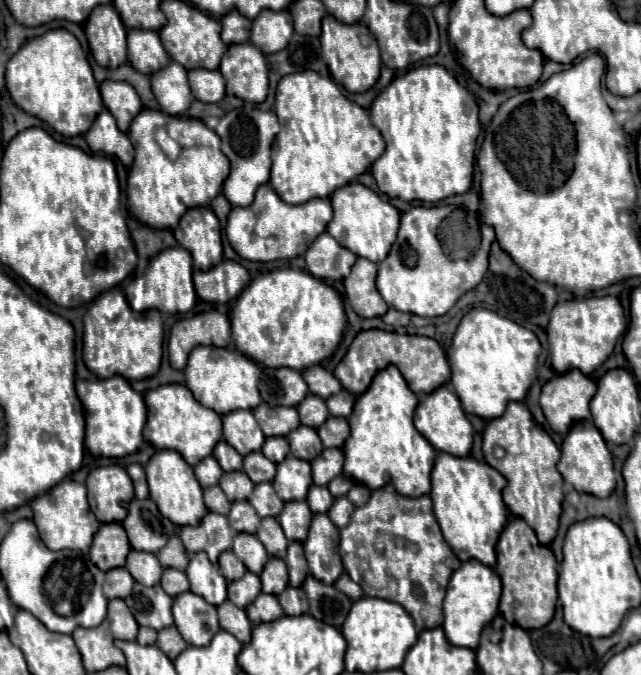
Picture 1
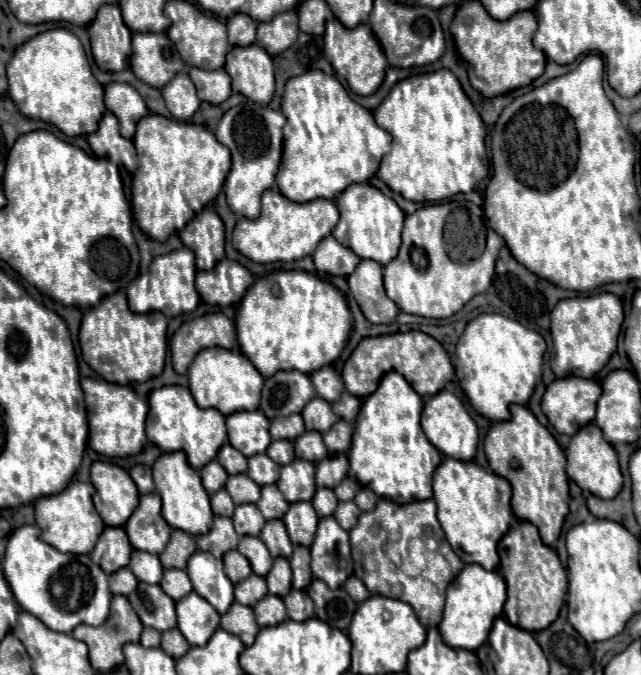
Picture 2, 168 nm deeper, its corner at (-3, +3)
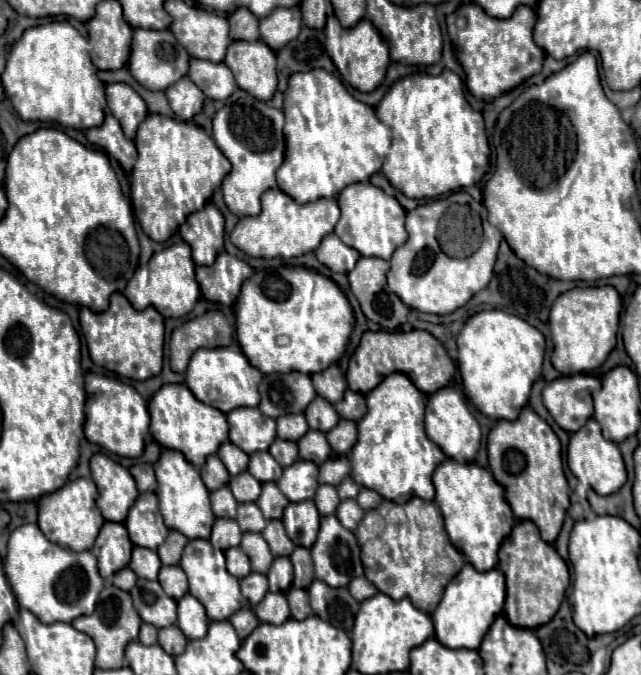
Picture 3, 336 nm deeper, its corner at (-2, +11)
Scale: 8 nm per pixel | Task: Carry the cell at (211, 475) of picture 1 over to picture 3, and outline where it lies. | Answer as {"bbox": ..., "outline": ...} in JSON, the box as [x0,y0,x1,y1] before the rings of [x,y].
{"bbox":[201,455,229,491],"outline":[[[217,455],[207,457],[207,463],[201,469],[201,477],[203,477],[203,483],[207,485],[209,491],[219,489],[229,481],[229,473],[227,473],[227,469],[223,469],[223,463],[219,461]]]}

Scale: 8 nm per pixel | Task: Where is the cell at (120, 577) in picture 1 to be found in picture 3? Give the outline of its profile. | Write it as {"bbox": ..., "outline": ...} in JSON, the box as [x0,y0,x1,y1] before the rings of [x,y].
{"bbox":[111,567,137,591],"outline":[[[123,567],[119,573],[115,573],[115,577],[111,577],[111,583],[123,591],[129,591],[135,585],[137,577],[129,567]]]}

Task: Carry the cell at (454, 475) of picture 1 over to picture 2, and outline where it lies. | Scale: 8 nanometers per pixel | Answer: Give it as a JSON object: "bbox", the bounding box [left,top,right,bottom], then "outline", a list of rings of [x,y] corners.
{"bbox":[432,457,512,571],"outline":[[[448,457],[434,471],[432,487],[434,501],[438,505],[438,521],[454,553],[464,563],[476,563],[488,571],[494,571],[500,561],[498,541],[508,531],[512,521],[508,481],[482,469],[474,461],[456,461]]]}

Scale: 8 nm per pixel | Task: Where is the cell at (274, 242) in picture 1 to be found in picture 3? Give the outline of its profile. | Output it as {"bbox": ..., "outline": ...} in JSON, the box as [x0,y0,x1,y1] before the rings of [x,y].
{"bbox":[229,189,339,257],"outline":[[[269,189],[261,197],[261,213],[255,217],[243,217],[231,231],[229,239],[235,247],[251,257],[299,257],[315,251],[321,239],[335,229],[339,221],[339,205],[335,199],[319,199],[311,203],[295,203],[281,189]]]}

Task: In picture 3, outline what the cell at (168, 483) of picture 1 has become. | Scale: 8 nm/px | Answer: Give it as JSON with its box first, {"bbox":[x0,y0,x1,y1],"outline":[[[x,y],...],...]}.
{"bbox":[153,449,215,539],"outline":[[[163,449],[159,461],[153,465],[157,475],[157,497],[159,497],[159,511],[165,519],[169,529],[177,529],[189,539],[209,539],[215,515],[209,503],[209,491],[203,485],[199,471],[181,455],[171,449]]]}

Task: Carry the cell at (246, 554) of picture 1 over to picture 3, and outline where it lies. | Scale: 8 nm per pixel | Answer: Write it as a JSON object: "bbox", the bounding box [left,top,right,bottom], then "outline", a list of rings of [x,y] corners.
{"bbox":[239,533,273,573],"outline":[[[243,533],[243,541],[241,541],[239,547],[251,559],[253,571],[257,571],[257,573],[269,571],[273,555],[271,555],[271,549],[269,549],[269,545],[267,545],[267,541],[263,539],[261,533]]]}

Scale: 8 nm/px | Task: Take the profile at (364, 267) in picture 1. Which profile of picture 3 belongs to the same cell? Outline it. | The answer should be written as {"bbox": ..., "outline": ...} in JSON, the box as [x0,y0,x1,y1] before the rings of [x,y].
{"bbox":[349,257,409,331],"outline":[[[361,257],[359,259],[359,265],[355,265],[355,269],[349,275],[349,283],[351,283],[351,291],[353,295],[357,297],[361,309],[363,309],[363,315],[367,319],[371,319],[373,323],[381,325],[383,329],[387,331],[397,331],[405,321],[407,321],[407,315],[409,315],[409,307],[403,305],[403,301],[389,291],[387,287],[387,275],[389,271],[389,263],[385,259],[379,259],[379,257]]]}

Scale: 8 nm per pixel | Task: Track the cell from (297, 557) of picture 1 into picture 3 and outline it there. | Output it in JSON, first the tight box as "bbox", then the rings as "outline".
{"bbox":[291,547,313,589],"outline":[[[297,547],[291,553],[291,563],[295,567],[295,579],[293,579],[293,587],[301,587],[307,589],[313,581],[313,561],[311,561],[311,553],[305,547]]]}

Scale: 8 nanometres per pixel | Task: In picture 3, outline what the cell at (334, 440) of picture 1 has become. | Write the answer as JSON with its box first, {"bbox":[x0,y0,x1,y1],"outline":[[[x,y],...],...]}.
{"bbox":[327,419,357,455],"outline":[[[341,419],[339,425],[335,425],[335,429],[331,429],[331,433],[327,433],[327,441],[331,445],[331,449],[339,455],[345,455],[351,451],[351,447],[357,441],[357,425],[355,421],[347,421]]]}

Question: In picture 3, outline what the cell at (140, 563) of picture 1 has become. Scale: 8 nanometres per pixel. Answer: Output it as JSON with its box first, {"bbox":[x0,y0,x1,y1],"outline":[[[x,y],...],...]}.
{"bbox":[129,547,161,579],"outline":[[[133,547],[133,557],[131,557],[129,567],[135,571],[137,577],[157,579],[159,569],[161,569],[161,561],[159,561],[159,555],[155,551]]]}

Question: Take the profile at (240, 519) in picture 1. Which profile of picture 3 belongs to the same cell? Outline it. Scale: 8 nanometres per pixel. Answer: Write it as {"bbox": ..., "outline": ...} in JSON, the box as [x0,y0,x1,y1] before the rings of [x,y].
{"bbox":[237,501,267,531],"outline":[[[247,501],[247,503],[239,503],[239,509],[237,509],[237,523],[243,531],[263,531],[265,529],[265,523],[267,519],[263,517],[261,509],[257,507],[257,503],[253,501]]]}

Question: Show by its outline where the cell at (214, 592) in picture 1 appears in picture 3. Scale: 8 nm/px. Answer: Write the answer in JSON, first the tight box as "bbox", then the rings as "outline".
{"bbox":[181,539,247,621],"outline":[[[193,539],[185,545],[181,557],[181,569],[187,573],[189,593],[205,605],[211,621],[229,619],[231,613],[235,613],[239,607],[247,603],[239,591],[239,579],[231,577],[227,571],[224,552],[213,549],[207,539]]]}

